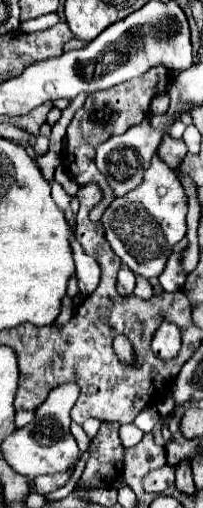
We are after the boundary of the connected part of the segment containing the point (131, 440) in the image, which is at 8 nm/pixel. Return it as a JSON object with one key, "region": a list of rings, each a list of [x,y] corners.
{"region":[[[131,422],[131,424],[123,424],[123,426],[119,428],[119,436],[121,436],[123,446],[129,448],[129,446],[141,442],[141,438],[143,438],[143,430],[139,430],[139,428]]]}

